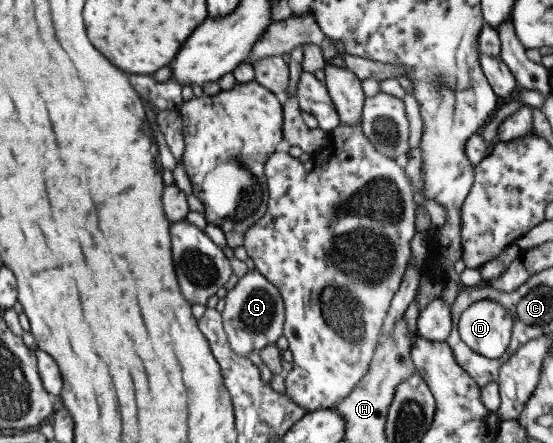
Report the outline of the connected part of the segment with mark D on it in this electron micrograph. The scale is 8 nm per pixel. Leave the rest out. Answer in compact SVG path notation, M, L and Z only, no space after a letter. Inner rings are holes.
M494 301L475 302L458 319L458 335L478 355L495 358L508 347L513 317Z

